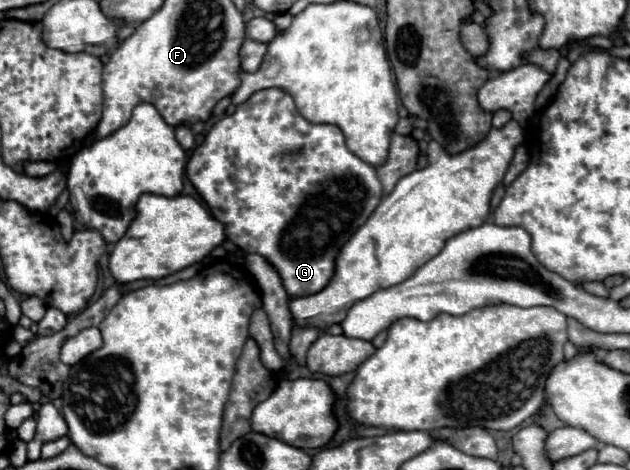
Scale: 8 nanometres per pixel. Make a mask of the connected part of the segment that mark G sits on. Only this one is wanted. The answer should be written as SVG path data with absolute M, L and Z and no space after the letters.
M269 88L269 90L259 90L255 92L245 104L241 104L237 108L235 114L231 116L225 116L221 118L211 130L209 134L205 136L203 144L193 152L191 160L187 162L187 178L191 180L191 184L197 188L197 192L203 196L205 204L209 206L211 214L225 224L225 234L227 234L227 240L231 240L235 246L239 246L245 254L261 254L265 256L279 272L279 276L283 278L283 284L285 284L285 290L289 294L289 298L295 298L295 296L307 296L307 294L315 294L319 292L331 278L333 274L333 268L335 268L335 256L339 252L339 248L351 238L351 234L355 234L355 230L359 226L363 226L363 222L371 216L371 212L377 208L377 204L381 202L381 182L377 178L377 172L371 164L363 162L361 158L357 158L355 154L351 154L345 146L345 138L343 138L343 132L337 128L337 126L331 126L331 124L311 124L307 122L293 98L283 92L283 90L277 90L277 88Z

